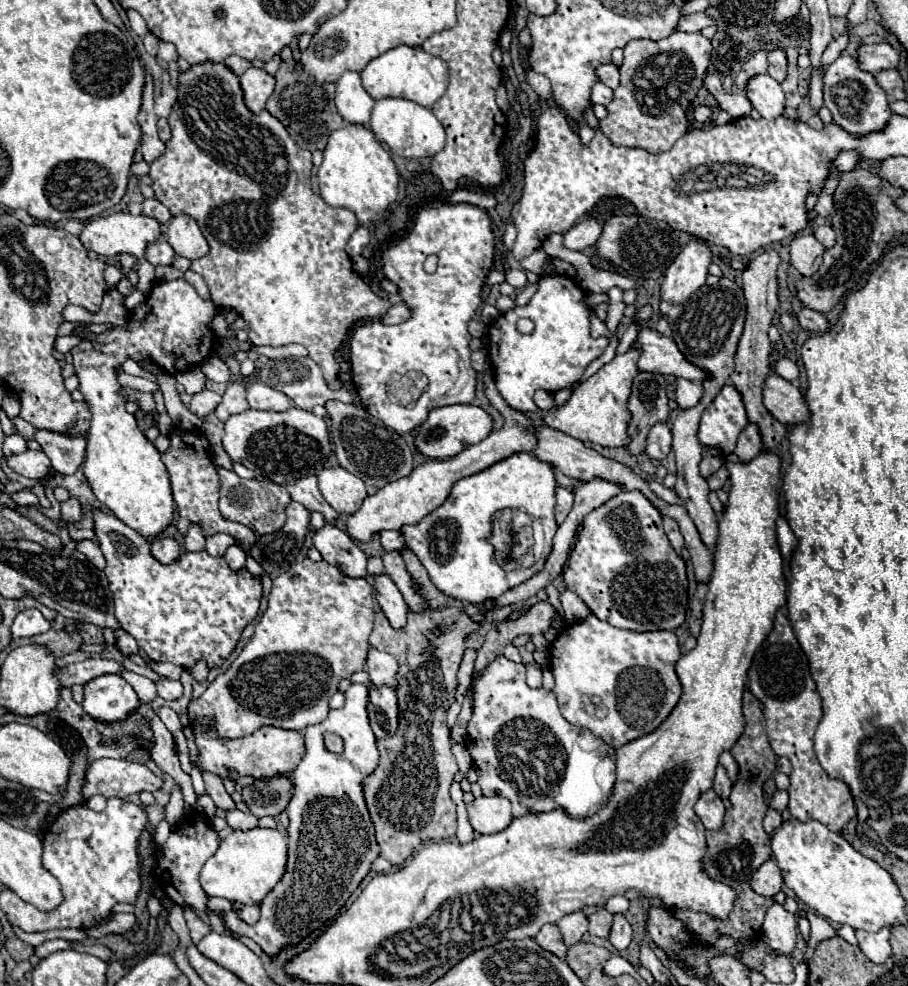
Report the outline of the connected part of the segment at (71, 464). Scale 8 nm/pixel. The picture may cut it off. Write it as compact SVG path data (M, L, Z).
M38 429L36 441L40 443L42 451L50 457L52 467L62 475L76 473L84 461L86 439L80 435L68 435L68 433Z

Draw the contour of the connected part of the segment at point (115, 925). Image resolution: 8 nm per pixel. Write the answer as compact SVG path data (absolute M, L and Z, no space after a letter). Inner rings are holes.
M116 913L116 915L112 915L112 919L104 921L100 927L92 927L86 933L90 937L98 939L98 937L104 937L108 933L126 933L134 925L136 925L136 915L134 913Z

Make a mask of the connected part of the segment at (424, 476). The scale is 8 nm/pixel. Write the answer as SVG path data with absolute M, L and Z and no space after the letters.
M490 371L482 373L482 381L484 381L484 395L492 403L492 407L496 407L502 413L502 417L504 417L504 427L500 431L496 431L496 433L490 433L484 441L480 441L480 443L476 443L472 447L466 447L460 455L456 455L456 457L452 457L448 461L426 461L424 465L416 467L410 475L406 475L406 477L402 477L398 481L392 481L386 487L382 487L376 495L366 497L362 507L346 519L346 531L348 531L348 535L352 539L362 541L362 543L370 543L372 537L376 533L380 533L380 531L400 529L402 525L418 523L420 519L424 519L428 513L432 513L434 509L438 509L446 501L446 497L450 495L452 485L458 479L462 479L466 475L474 475L474 473L490 467L492 463L496 463L500 459L506 459L512 453L534 451L536 437L532 435L530 419L524 413L514 411L500 397L500 393L496 391L496 385L494 385L494 379L492 379Z

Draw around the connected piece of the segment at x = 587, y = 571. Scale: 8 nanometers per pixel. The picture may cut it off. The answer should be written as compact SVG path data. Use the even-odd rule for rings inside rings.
M622 491L582 519L562 577L566 589L574 591L588 605L592 615L618 629L636 633L676 631L684 623L688 603L686 563L664 535L660 511L640 491Z

